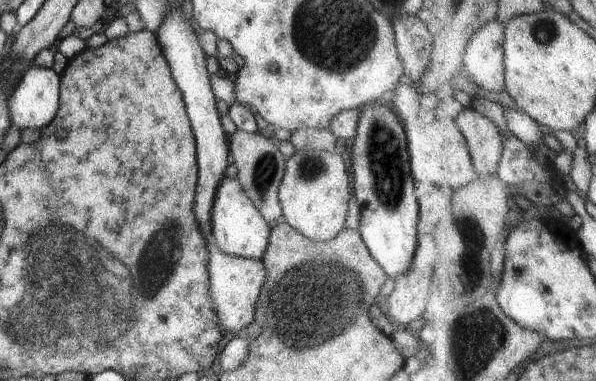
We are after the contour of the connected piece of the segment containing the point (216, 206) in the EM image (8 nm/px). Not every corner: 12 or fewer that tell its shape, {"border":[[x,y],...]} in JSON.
{"border":[[223,177],[211,205],[212,243],[262,259],[269,225],[236,179]]}

